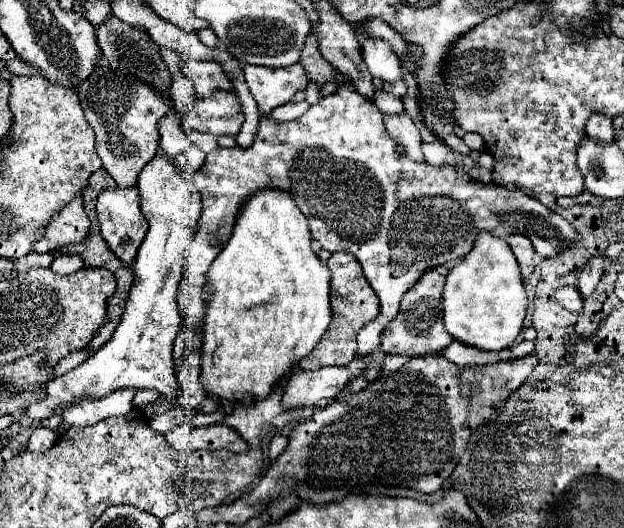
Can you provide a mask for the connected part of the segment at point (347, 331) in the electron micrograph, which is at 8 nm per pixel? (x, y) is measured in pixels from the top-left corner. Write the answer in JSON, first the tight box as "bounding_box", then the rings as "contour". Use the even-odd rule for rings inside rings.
{"bounding_box":[300,252,380,370],"contour":[[[334,252],[330,260],[326,262],[332,278],[330,278],[330,306],[332,306],[332,324],[328,326],[328,332],[320,338],[320,344],[316,350],[312,350],[304,360],[300,360],[302,370],[318,370],[322,366],[344,366],[356,356],[356,332],[364,328],[364,324],[372,322],[380,312],[380,300],[368,280],[364,278],[364,272],[356,258],[350,252]]]}

